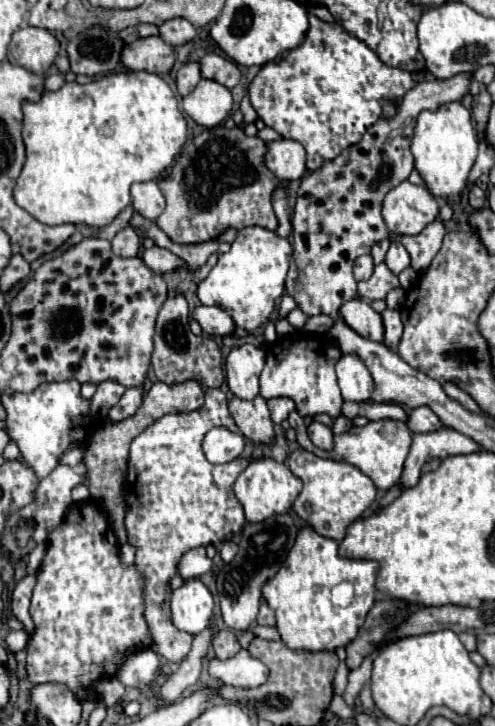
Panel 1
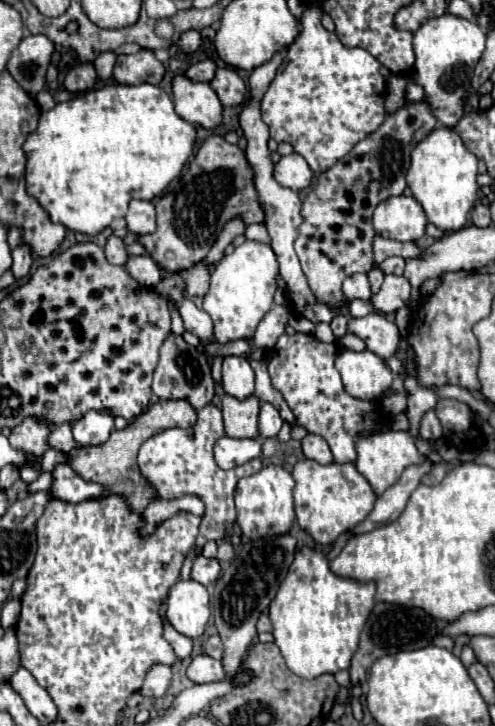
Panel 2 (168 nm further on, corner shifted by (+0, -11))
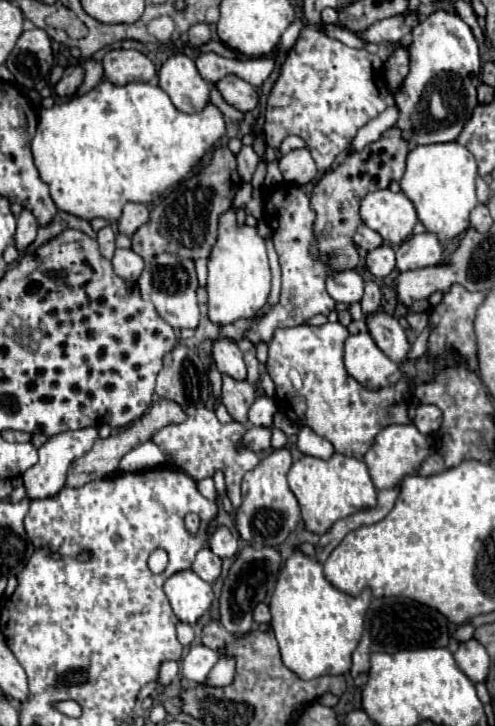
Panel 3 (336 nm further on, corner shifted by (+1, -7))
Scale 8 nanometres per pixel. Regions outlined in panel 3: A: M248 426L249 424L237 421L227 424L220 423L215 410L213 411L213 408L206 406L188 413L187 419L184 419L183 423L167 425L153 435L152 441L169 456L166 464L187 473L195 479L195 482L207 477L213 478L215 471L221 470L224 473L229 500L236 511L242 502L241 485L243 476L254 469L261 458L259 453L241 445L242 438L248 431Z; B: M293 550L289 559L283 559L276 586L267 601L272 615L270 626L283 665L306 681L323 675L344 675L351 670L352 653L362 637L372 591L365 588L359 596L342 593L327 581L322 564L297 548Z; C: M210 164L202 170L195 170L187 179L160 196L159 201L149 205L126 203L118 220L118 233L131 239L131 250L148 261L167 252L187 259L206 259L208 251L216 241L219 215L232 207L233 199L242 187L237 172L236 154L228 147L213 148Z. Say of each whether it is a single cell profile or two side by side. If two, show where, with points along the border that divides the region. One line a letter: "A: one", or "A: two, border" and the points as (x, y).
A: one
B: one
C: two, border (151, 207), (147, 220), (131, 237)

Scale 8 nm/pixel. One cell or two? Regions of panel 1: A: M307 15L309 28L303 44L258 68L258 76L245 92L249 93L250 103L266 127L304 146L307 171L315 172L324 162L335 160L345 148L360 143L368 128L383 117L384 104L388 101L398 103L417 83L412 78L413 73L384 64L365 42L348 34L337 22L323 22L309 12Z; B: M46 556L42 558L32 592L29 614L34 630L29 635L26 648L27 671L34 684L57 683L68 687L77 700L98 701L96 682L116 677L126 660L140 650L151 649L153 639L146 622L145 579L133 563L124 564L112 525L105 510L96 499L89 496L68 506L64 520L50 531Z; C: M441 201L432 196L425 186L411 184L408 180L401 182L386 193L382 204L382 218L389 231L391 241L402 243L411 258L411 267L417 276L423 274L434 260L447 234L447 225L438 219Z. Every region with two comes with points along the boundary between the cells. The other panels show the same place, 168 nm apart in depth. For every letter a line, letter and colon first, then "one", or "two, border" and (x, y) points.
A: one
B: one
C: two, border (437, 219), (434, 219), (421, 231), (413, 235), (389, 233)

